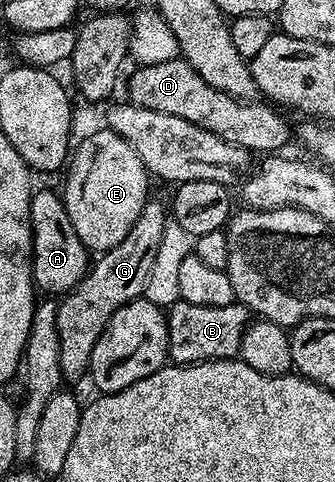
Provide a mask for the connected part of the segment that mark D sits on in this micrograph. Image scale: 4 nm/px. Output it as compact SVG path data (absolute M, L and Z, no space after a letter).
M184 59L167 63L137 65L134 70L134 73L129 77L128 100L132 104L147 107L151 111L163 111L163 115L179 115L179 119L187 119L187 123L195 123L199 127L219 135L219 139L223 139L235 147L249 150L253 155L257 155L257 153L261 153L260 155L276 154L278 151L284 150L281 148L289 141L289 125L277 114L280 112L272 104L262 103L257 99L232 97L211 87L211 83L207 83L207 79L203 79L203 75L199 75L195 71L195 67L191 67Z

